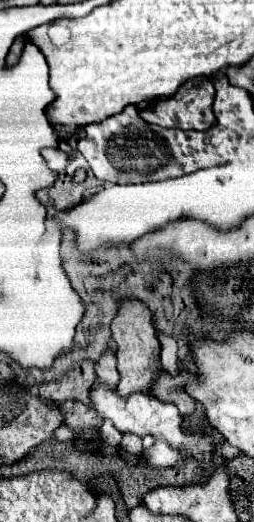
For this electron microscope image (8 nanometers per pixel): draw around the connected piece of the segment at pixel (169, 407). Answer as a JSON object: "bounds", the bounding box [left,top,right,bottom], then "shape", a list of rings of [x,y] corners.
{"bounds":[90,383,214,467],"shape":[[[100,383],[92,385],[90,389],[90,399],[94,403],[94,409],[98,411],[98,415],[102,419],[110,419],[114,423],[114,427],[122,433],[134,433],[138,437],[144,437],[144,435],[154,435],[156,439],[166,439],[172,447],[176,449],[182,449],[186,447],[190,451],[190,455],[194,455],[200,463],[200,467],[208,467],[210,465],[210,459],[212,459],[212,453],[214,453],[214,447],[212,447],[212,441],[204,435],[186,435],[182,431],[182,415],[178,411],[176,405],[172,403],[164,403],[148,393],[132,393],[128,395],[130,401],[120,401],[120,395],[116,389],[112,387],[104,387]]]}

